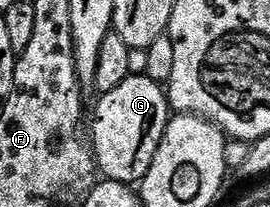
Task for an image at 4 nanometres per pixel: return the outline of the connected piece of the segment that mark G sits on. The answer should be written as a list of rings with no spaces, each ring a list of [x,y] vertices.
[[[131,73],[115,89],[104,92],[97,103],[97,116],[93,119],[93,139],[91,150],[95,156],[96,166],[102,171],[105,179],[115,179],[118,183],[130,185],[140,184],[145,178],[147,169],[151,169],[151,161],[155,161],[155,153],[165,136],[165,130],[171,118],[169,96],[166,88],[156,83],[152,77],[144,73]]]

